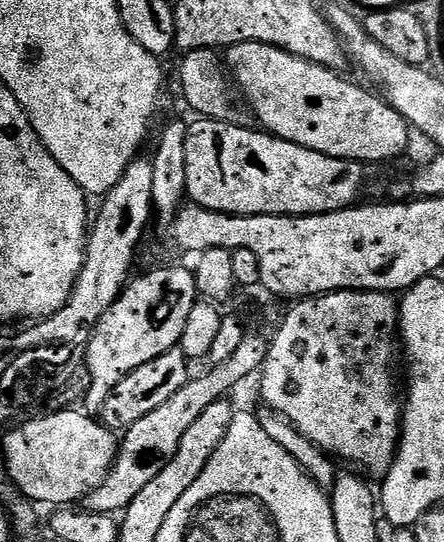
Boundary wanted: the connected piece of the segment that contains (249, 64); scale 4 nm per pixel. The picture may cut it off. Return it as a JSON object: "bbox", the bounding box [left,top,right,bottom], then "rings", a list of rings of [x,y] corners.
{"bbox":[226,41,410,159],"rings":[[[247,41],[247,42],[246,42],[246,43],[238,43],[238,44],[237,44],[237,45],[229,45],[229,46],[227,46],[227,49],[226,49],[226,65],[227,65],[227,68],[228,68],[228,69],[229,69],[229,70],[230,70],[230,73],[231,73],[231,76],[232,76],[232,77],[233,77],[233,78],[234,78],[234,85],[235,85],[235,88],[236,88],[236,89],[237,89],[237,90],[239,90],[239,92],[240,92],[240,93],[241,93],[241,94],[242,94],[242,97],[243,97],[243,93],[242,93],[242,92],[244,92],[244,97],[245,97],[245,98],[244,98],[244,97],[243,97],[243,100],[244,100],[244,101],[245,101],[245,102],[246,102],[246,105],[247,105],[247,101],[246,101],[246,100],[248,100],[248,105],[249,105],[249,106],[248,106],[248,105],[247,105],[247,108],[248,108],[248,109],[249,109],[249,110],[250,110],[250,113],[251,113],[251,109],[250,109],[250,108],[252,108],[252,113],[253,113],[253,115],[254,115],[254,116],[256,116],[256,117],[257,117],[257,119],[258,119],[258,120],[260,120],[260,121],[261,121],[261,123],[262,123],[262,124],[264,124],[264,125],[261,125],[261,126],[263,126],[263,128],[264,128],[264,129],[265,129],[265,130],[267,130],[267,132],[269,132],[269,133],[271,133],[271,134],[273,134],[273,135],[275,135],[275,136],[277,136],[277,137],[280,137],[280,138],[281,138],[281,139],[283,139],[283,140],[284,140],[284,141],[289,141],[289,142],[290,142],[290,143],[298,143],[298,144],[299,144],[299,145],[301,145],[301,146],[302,146],[302,147],[306,147],[306,148],[307,148],[307,149],[309,149],[309,150],[310,150],[310,151],[318,151],[318,152],[319,152],[319,153],[321,153],[321,154],[322,154],[322,155],[330,155],[330,156],[331,156],[331,157],[343,157],[343,158],[345,158],[345,159],[365,159],[365,158],[364,158],[364,157],[400,157],[400,156],[402,156],[402,155],[403,155],[403,153],[404,153],[404,152],[406,152],[406,151],[407,151],[407,149],[408,149],[408,133],[409,133],[409,134],[410,134],[410,126],[409,126],[409,124],[408,124],[408,122],[407,122],[407,121],[405,121],[405,120],[404,120],[404,117],[403,117],[403,116],[402,116],[402,115],[398,115],[398,111],[394,111],[394,107],[393,107],[393,106],[392,106],[392,105],[390,105],[390,104],[388,104],[388,102],[387,102],[387,101],[385,101],[385,100],[384,100],[384,98],[383,98],[383,96],[380,96],[380,95],[377,95],[377,94],[376,94],[376,93],[375,93],[375,92],[372,92],[372,93],[373,93],[373,94],[372,94],[372,93],[367,93],[367,91],[366,91],[366,90],[364,90],[364,89],[363,89],[363,87],[362,87],[362,86],[360,86],[360,85],[355,85],[355,83],[354,83],[354,82],[352,82],[352,81],[347,81],[347,79],[346,79],[346,78],[344,78],[344,75],[341,75],[341,74],[340,74],[340,73],[339,73],[339,72],[337,72],[337,70],[335,70],[335,69],[327,69],[327,68],[326,68],[326,67],[322,67],[322,66],[321,66],[321,65],[315,65],[315,64],[314,64],[314,63],[310,63],[310,62],[309,62],[309,61],[307,61],[307,60],[306,60],[306,59],[302,59],[302,58],[301,58],[301,57],[295,57],[295,56],[294,56],[294,55],[290,55],[290,54],[289,54],[289,53],[287,53],[287,52],[286,52],[286,51],[282,51],[282,50],[281,50],[281,49],[279,49],[279,48],[278,48],[278,47],[274,47],[274,46],[273,46],[273,45],[267,45],[267,44],[266,44],[266,43],[258,43],[258,42],[257,42],[257,41]]]}

